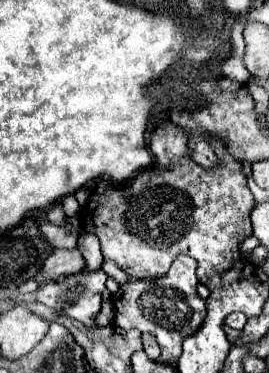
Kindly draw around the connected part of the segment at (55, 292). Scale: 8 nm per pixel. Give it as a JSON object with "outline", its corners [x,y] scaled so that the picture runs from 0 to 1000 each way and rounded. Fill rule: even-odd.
{"outline":[[[297,727],[156,764],[134,780],[134,807],[164,812],[216,845],[245,845],[312,871],[342,871],[342,850],[372,834],[379,780],[401,737],[364,727]]]}

